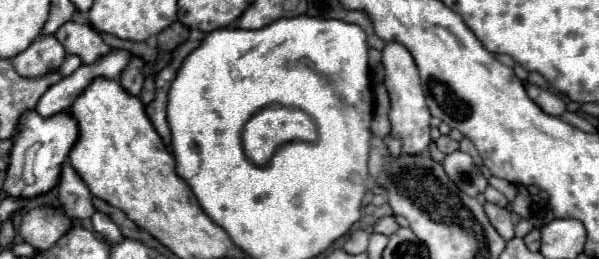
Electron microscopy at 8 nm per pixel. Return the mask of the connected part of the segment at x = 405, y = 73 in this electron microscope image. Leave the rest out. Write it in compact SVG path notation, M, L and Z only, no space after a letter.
M388 43L382 49L382 65L384 65L384 85L390 93L390 111L388 119L392 125L390 135L402 141L402 153L418 155L430 145L430 111L422 93L420 77L412 55L400 43Z

